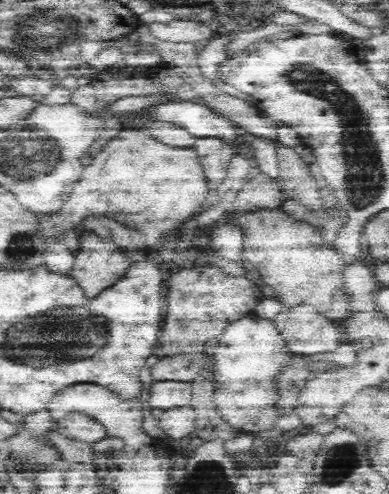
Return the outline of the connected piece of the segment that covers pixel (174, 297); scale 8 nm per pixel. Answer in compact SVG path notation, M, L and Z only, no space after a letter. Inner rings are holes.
M196 264L190 268L177 268L175 273L167 278L164 291L165 311L162 320L161 335L158 349L166 356L182 354L182 352L202 353L204 342L210 338L219 337L227 324L240 320L244 316L255 315L258 298L262 298L260 290L248 282L246 277L228 276L221 268Z

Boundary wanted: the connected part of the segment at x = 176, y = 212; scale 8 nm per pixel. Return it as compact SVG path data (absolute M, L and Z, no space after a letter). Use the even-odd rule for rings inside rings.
M122 127L120 132L112 138L96 156L94 160L84 168L80 180L74 184L70 196L66 198L64 206L60 212L54 216L42 216L38 232L44 236L48 243L57 243L64 234L78 224L82 224L90 216L100 216L100 218L112 218L130 230L138 230L142 238L146 240L144 244L156 246L169 239L170 233L174 228L202 202L206 200L206 182L204 174L200 170L200 162L196 154L190 148L170 148L144 131L137 130L135 127Z

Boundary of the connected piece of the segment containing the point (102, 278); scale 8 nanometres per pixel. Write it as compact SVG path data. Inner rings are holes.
M88 232L83 238L69 274L82 289L84 299L93 301L124 276L132 260L114 244L100 242L94 233Z

